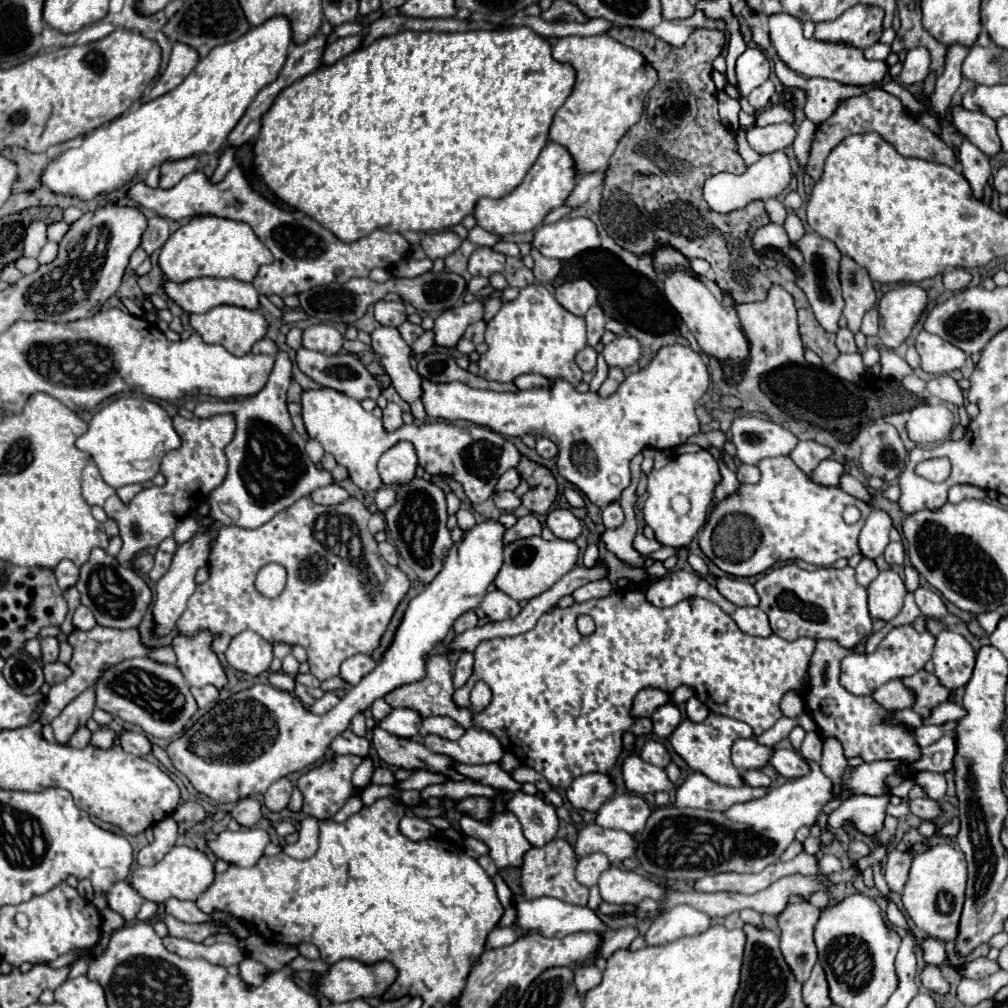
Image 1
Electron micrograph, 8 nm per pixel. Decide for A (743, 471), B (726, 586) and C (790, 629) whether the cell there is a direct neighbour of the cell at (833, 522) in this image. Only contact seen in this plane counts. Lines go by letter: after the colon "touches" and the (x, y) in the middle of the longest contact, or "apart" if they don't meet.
A: touches (757, 481)
B: touches (736, 576)
C: touches (824, 566)

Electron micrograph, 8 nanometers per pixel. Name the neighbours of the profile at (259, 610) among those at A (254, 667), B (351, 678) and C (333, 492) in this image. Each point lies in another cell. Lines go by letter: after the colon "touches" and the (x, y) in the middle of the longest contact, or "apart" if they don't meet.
A: touches (252, 631)
B: touches (350, 657)
C: touches (326, 505)

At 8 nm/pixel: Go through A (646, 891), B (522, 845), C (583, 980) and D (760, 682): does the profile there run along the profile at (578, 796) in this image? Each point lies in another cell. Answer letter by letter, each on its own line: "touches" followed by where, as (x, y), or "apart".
A: apart
B: apart
C: apart
D: touches (584, 774)

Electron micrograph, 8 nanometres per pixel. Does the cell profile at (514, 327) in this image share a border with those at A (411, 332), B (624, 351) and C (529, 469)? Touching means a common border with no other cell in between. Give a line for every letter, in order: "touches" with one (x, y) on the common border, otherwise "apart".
A: apart
B: apart
C: apart

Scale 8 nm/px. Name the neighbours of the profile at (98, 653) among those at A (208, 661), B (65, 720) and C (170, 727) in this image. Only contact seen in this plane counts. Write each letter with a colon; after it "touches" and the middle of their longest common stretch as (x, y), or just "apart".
A: touches (175, 654)
B: touches (71, 701)
C: touches (134, 657)

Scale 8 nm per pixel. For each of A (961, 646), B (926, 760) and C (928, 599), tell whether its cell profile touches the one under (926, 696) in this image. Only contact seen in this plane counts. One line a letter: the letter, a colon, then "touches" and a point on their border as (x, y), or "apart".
A: touches (940, 683)
B: apart
C: apart

